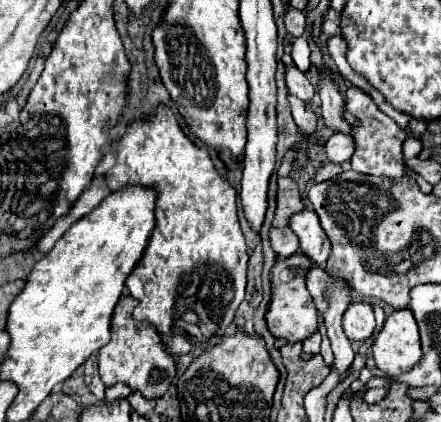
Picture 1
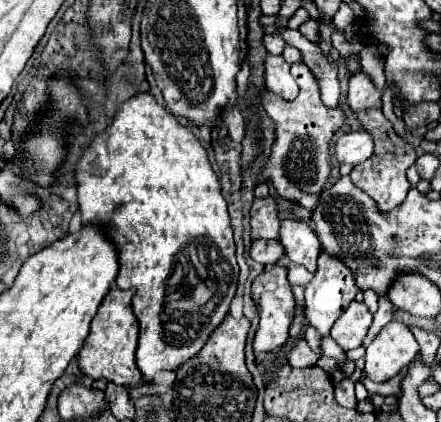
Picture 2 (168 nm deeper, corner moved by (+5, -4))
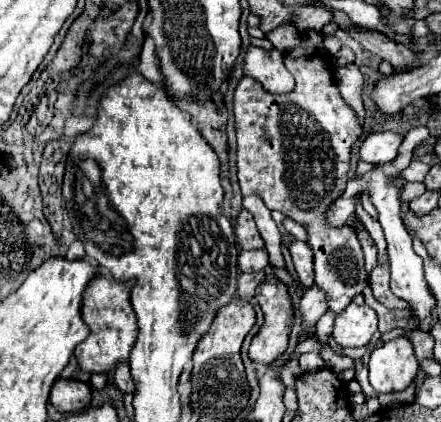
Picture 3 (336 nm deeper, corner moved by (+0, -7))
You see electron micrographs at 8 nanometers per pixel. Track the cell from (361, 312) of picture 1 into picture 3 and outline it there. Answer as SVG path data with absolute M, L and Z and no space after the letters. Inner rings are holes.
M349 304L343 314L335 318L333 338L343 348L355 348L355 346L367 346L371 336L377 332L377 314L367 304L357 306Z

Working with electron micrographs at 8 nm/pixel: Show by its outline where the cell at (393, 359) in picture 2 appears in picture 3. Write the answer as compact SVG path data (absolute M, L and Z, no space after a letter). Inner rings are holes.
M395 338L375 348L369 358L369 382L377 394L401 392L417 376L419 364L407 338Z

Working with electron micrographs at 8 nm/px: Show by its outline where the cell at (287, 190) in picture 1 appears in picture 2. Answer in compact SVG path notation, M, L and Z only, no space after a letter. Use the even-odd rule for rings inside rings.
M268 195L264 199L254 199L252 205L252 239L278 239L280 217L278 217L278 199Z

